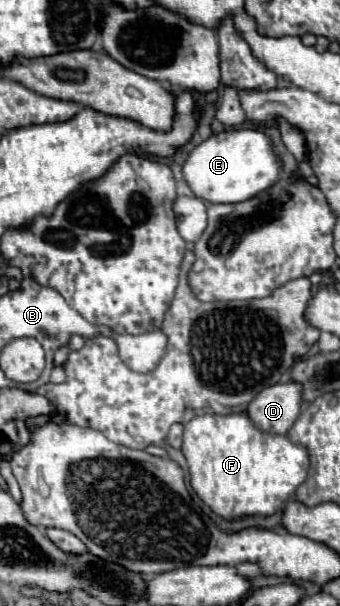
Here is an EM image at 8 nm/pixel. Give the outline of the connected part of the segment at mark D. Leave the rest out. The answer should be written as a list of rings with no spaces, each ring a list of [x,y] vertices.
[[[287,382],[263,388],[263,392],[251,400],[245,412],[261,432],[285,436],[291,424],[297,420],[301,404],[303,400],[299,396],[299,384]]]

